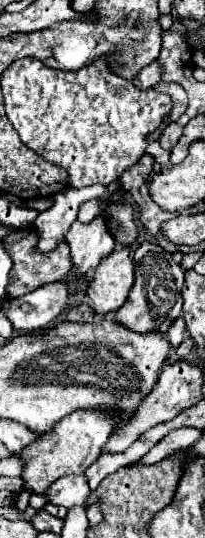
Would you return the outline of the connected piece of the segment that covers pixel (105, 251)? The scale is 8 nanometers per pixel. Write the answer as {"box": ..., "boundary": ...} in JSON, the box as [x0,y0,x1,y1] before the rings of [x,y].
{"box":[65,217,115,281],"boundary":[[[97,217],[93,223],[85,225],[75,221],[65,235],[65,241],[71,249],[71,271],[69,281],[83,281],[91,279],[93,269],[113,253],[115,241],[109,235],[105,217]]]}

